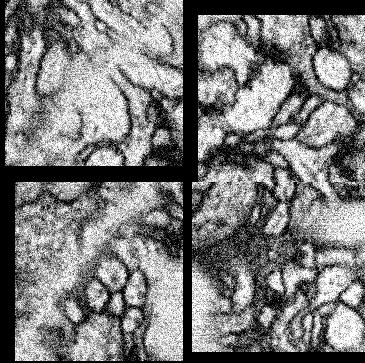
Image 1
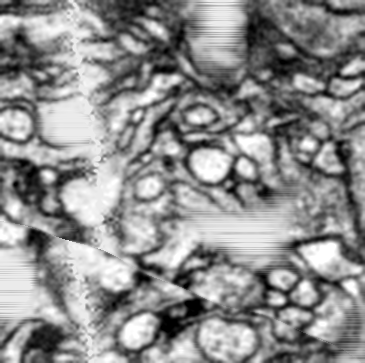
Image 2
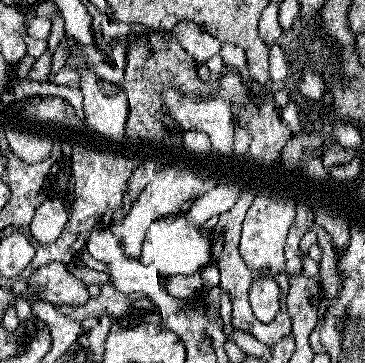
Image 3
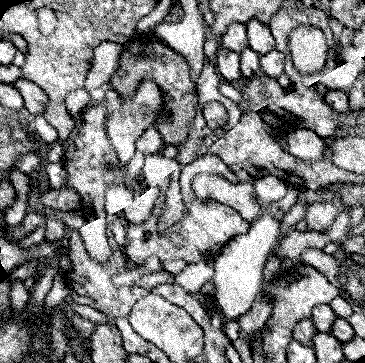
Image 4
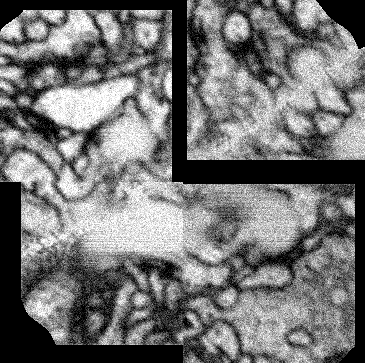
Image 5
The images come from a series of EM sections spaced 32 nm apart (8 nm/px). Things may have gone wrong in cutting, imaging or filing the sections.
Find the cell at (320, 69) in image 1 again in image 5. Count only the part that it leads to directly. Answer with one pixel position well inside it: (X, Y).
(235, 27)

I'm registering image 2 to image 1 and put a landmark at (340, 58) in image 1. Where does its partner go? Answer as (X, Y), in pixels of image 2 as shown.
(150, 338)

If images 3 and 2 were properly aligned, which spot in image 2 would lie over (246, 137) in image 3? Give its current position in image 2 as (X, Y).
(249, 120)

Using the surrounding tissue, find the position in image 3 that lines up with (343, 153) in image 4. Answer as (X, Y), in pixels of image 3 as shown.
(22, 247)

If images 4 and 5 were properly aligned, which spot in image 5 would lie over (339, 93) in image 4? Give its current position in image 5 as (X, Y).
(290, 0)

